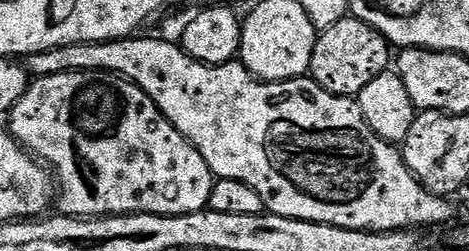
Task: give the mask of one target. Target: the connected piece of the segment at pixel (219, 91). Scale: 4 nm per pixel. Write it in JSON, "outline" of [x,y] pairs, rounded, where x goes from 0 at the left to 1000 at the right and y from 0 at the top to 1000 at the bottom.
{"outline":[[[288,139],[260,163],[183,163],[181,171],[113,187],[85,211],[62,211],[53,227],[53,271],[68,311],[130,299],[132,291],[211,291],[217,283],[222,295],[252,299],[284,327],[292,347],[301,347],[301,363],[309,363],[309,378],[318,378],[318,394],[326,394],[326,410],[335,410],[335,426],[352,458],[352,474],[360,474],[360,490],[369,490],[369,506],[377,506],[377,522],[386,522],[386,538],[401,546],[407,578],[420,586],[420,602],[429,602],[429,633],[437,633],[437,649],[446,649],[461,709],[497,713],[539,745],[539,761],[548,761],[548,777],[557,777],[557,809],[567,845],[588,849],[601,865],[623,865],[635,880],[665,880],[729,912],[774,912],[780,928],[836,928],[840,912],[876,920],[893,904],[885,896],[945,896],[959,873],[959,813],[964,805],[955,789],[936,785],[928,769],[915,765],[876,693],[872,665],[864,665],[857,606],[836,566],[810,554],[783,502],[783,478],[774,470],[774,446],[759,390],[710,378],[684,351],[674,323],[663,319],[661,303],[627,307],[614,323],[554,323],[537,307],[533,283],[507,239],[497,239],[484,259],[433,259],[429,247],[412,239],[375,167],[371,179],[365,163],[337,163],[330,147],[305,143]]]}

